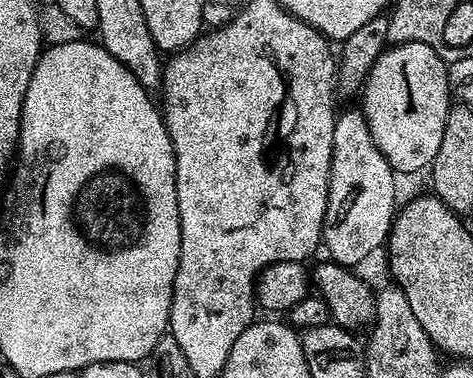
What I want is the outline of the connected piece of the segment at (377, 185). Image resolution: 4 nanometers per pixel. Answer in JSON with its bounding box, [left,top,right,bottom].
[321,108,399,268]

